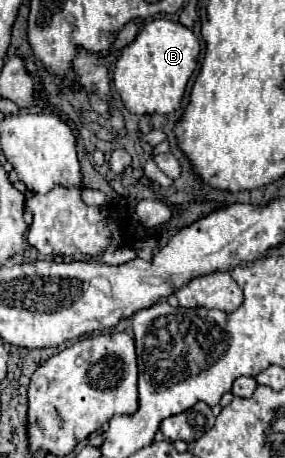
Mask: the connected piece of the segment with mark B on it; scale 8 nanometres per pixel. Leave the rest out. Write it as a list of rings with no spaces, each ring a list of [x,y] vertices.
[[[155,18],[147,22],[137,38],[123,48],[115,70],[113,84],[125,108],[135,116],[163,114],[169,116],[179,110],[187,82],[197,66],[201,46],[197,36],[179,22]]]

